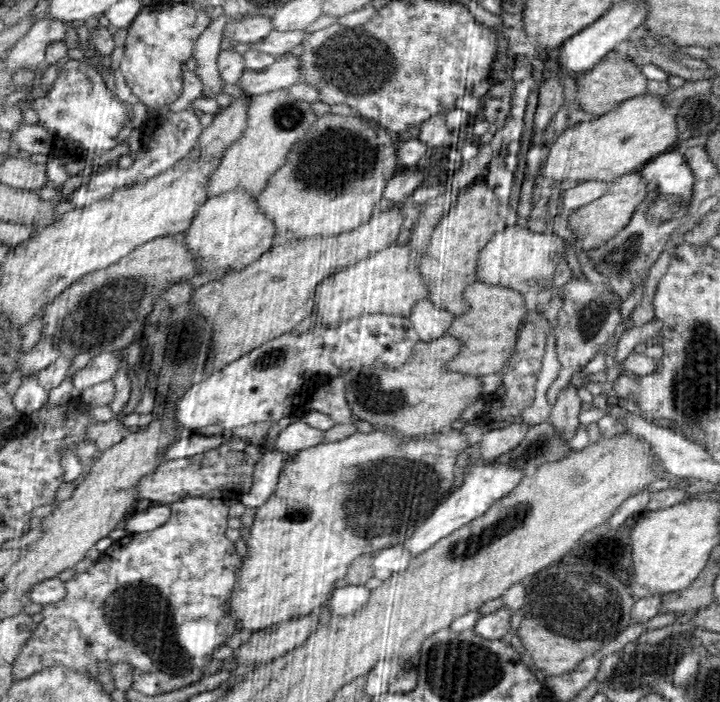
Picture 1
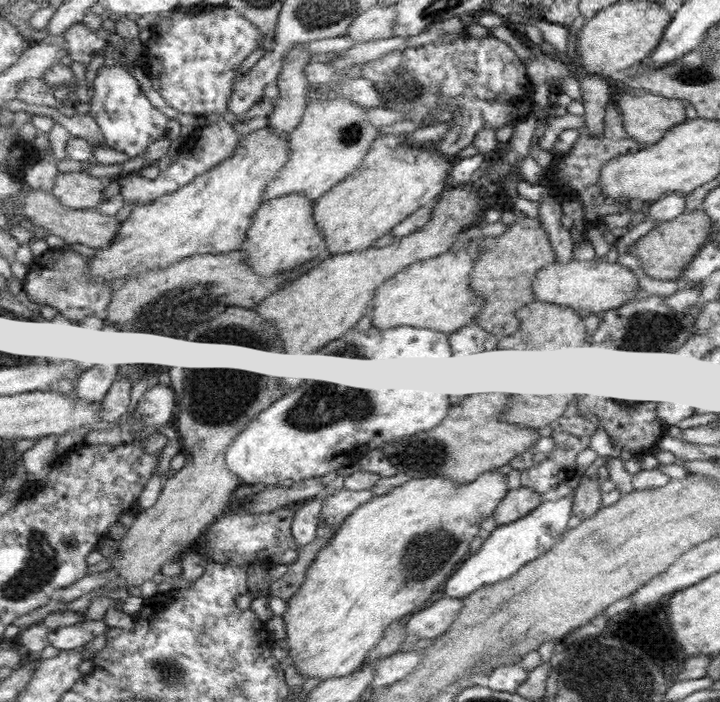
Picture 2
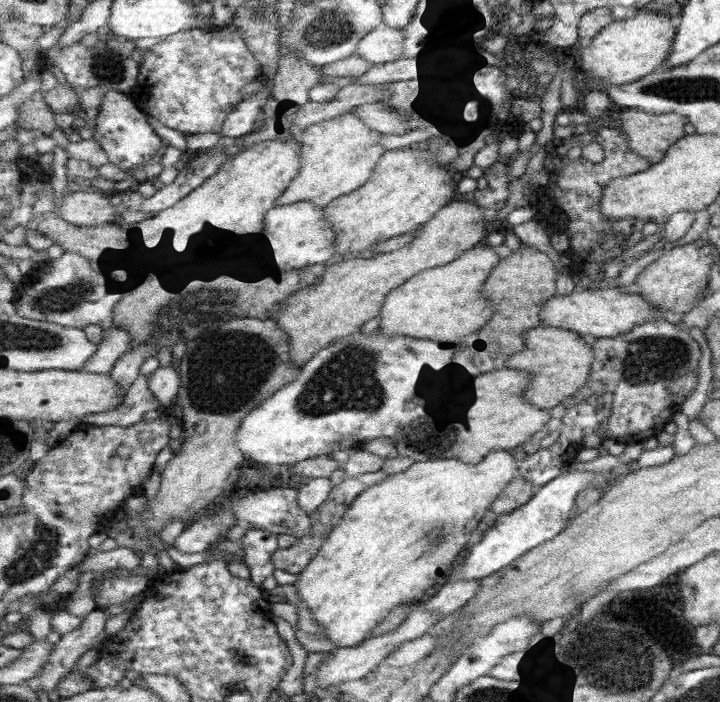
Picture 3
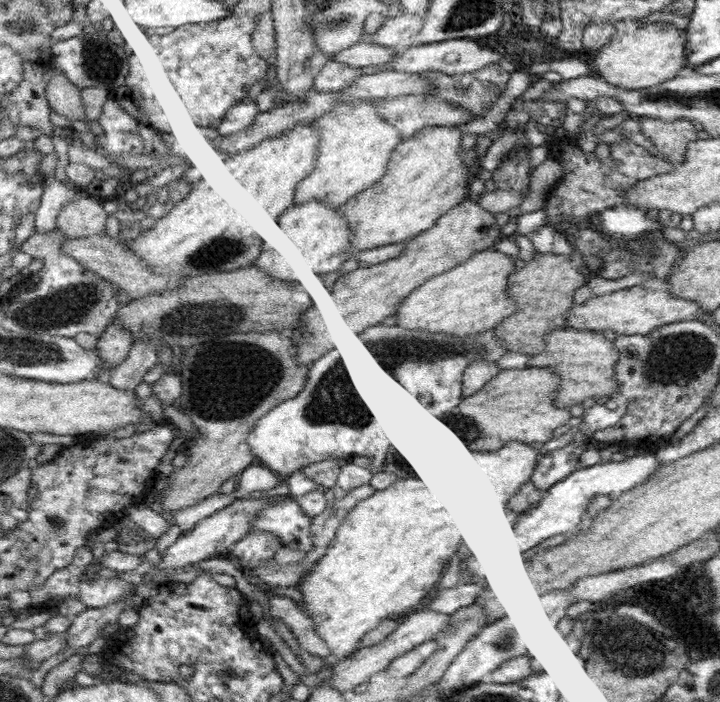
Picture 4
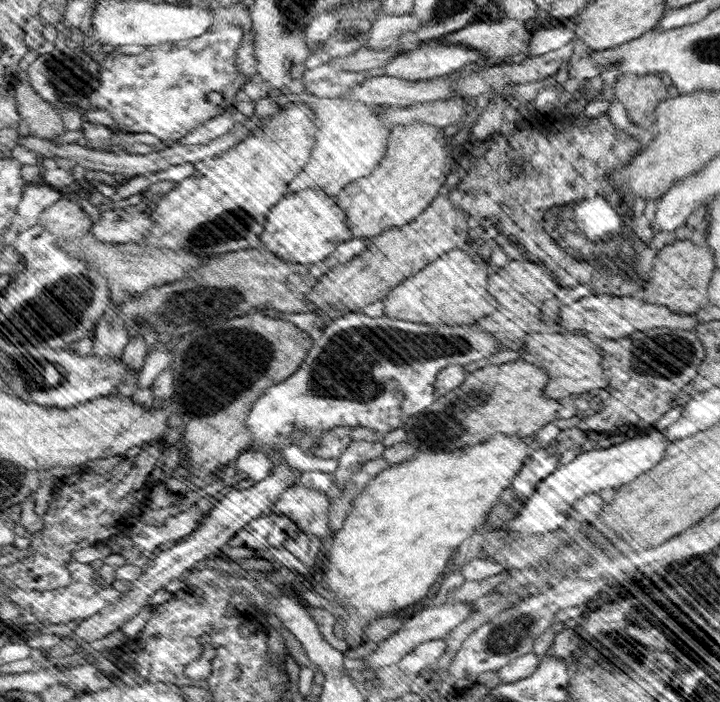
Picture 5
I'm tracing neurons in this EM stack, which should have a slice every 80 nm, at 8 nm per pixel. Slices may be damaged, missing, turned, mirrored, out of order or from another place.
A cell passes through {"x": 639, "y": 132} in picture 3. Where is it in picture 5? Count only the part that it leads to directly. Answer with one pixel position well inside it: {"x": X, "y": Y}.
{"x": 640, "y": 99}

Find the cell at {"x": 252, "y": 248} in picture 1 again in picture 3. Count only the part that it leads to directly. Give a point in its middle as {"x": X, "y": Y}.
{"x": 296, "y": 235}

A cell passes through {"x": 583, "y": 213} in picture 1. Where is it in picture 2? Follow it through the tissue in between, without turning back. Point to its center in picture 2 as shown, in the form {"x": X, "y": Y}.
{"x": 664, "y": 252}

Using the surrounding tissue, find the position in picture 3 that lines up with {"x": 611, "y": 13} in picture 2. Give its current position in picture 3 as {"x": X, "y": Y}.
{"x": 609, "y": 31}

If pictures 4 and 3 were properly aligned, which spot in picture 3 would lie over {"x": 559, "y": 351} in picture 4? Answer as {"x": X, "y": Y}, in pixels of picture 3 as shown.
{"x": 545, "y": 350}

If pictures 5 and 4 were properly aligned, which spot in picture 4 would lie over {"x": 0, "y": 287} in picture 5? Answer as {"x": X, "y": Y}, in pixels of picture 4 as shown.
{"x": 14, "y": 285}

